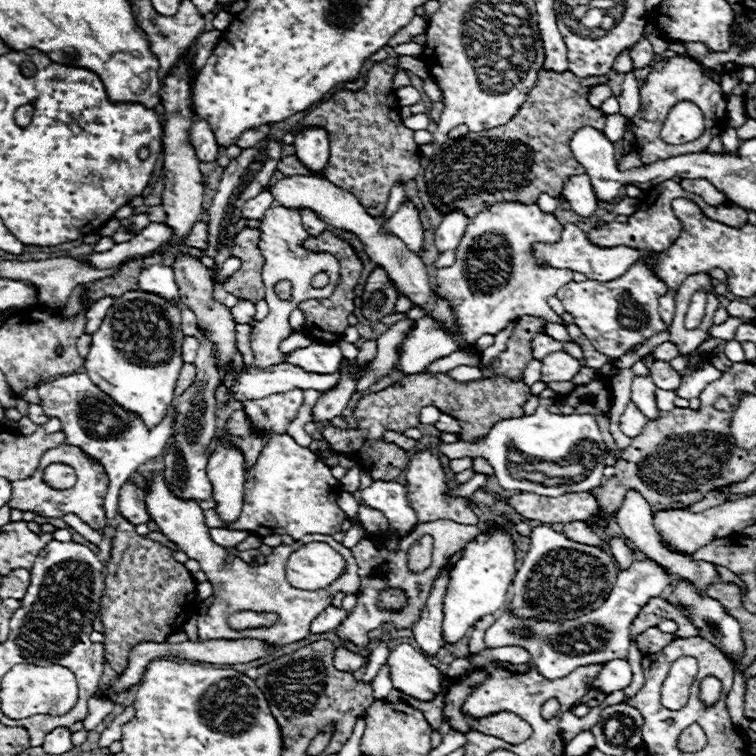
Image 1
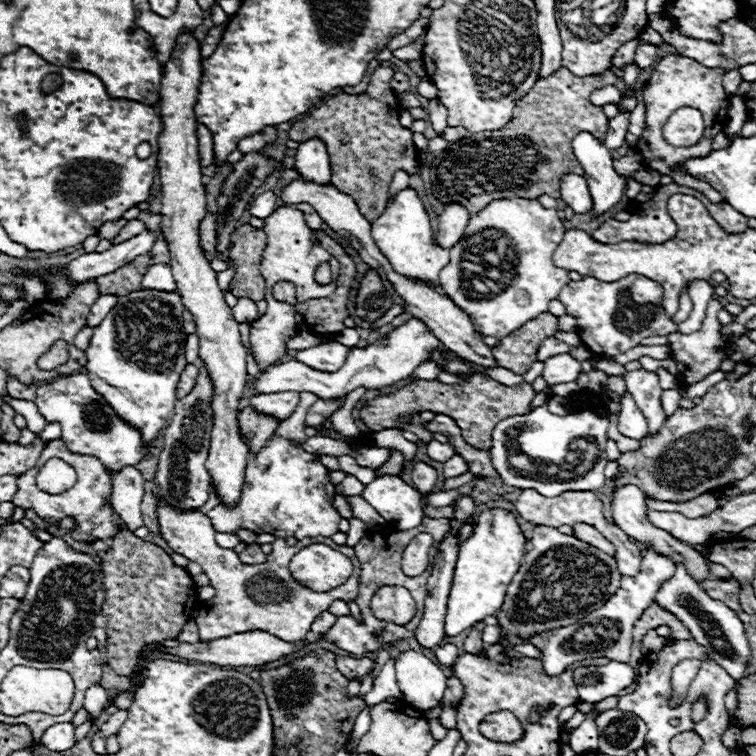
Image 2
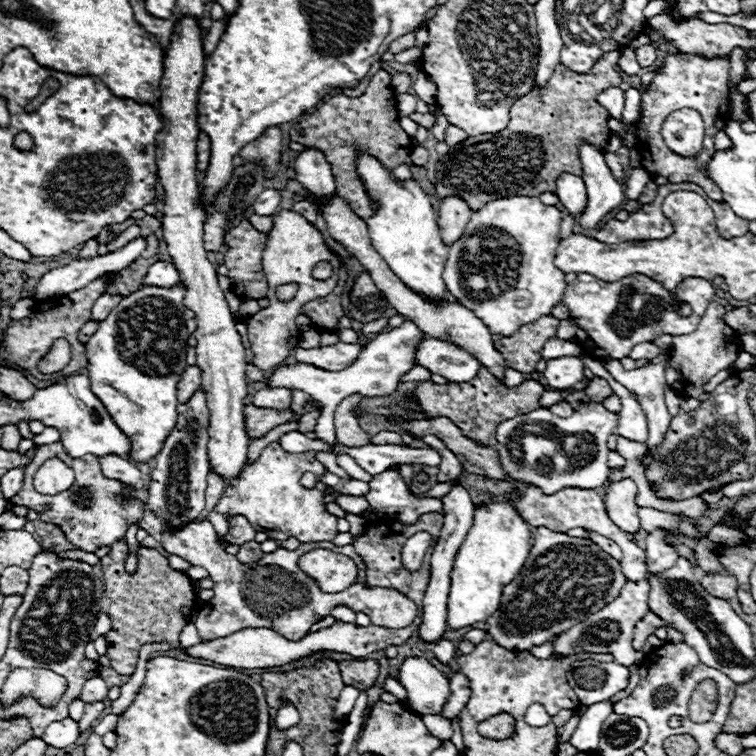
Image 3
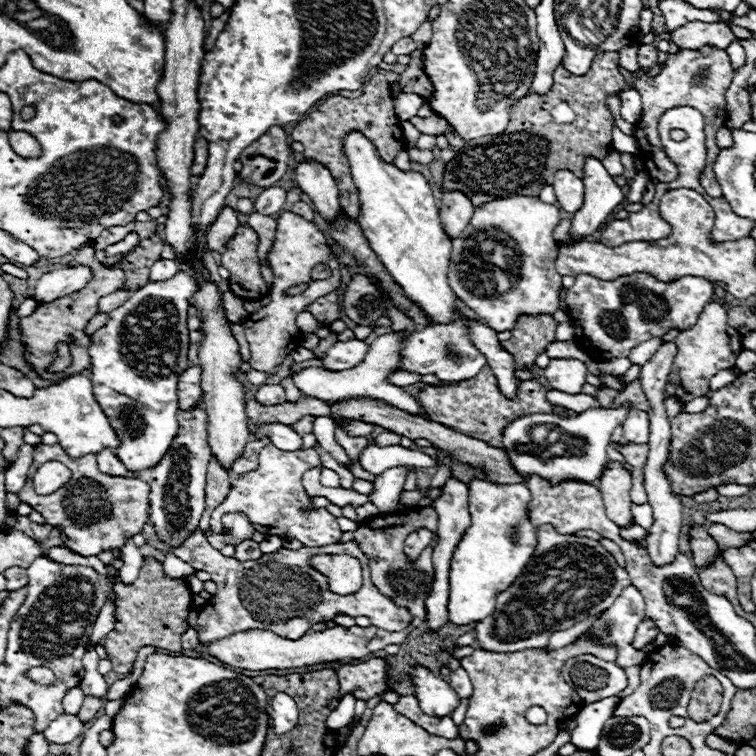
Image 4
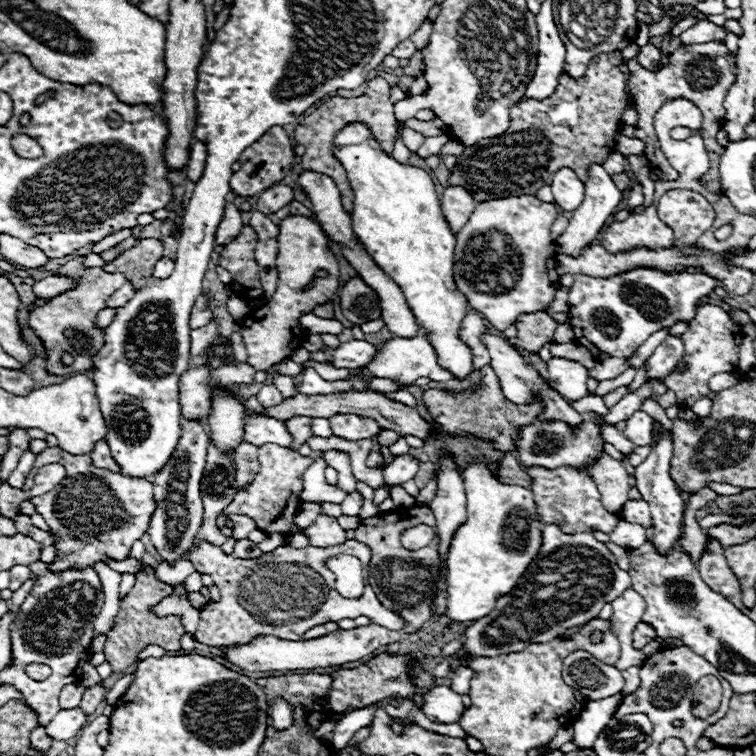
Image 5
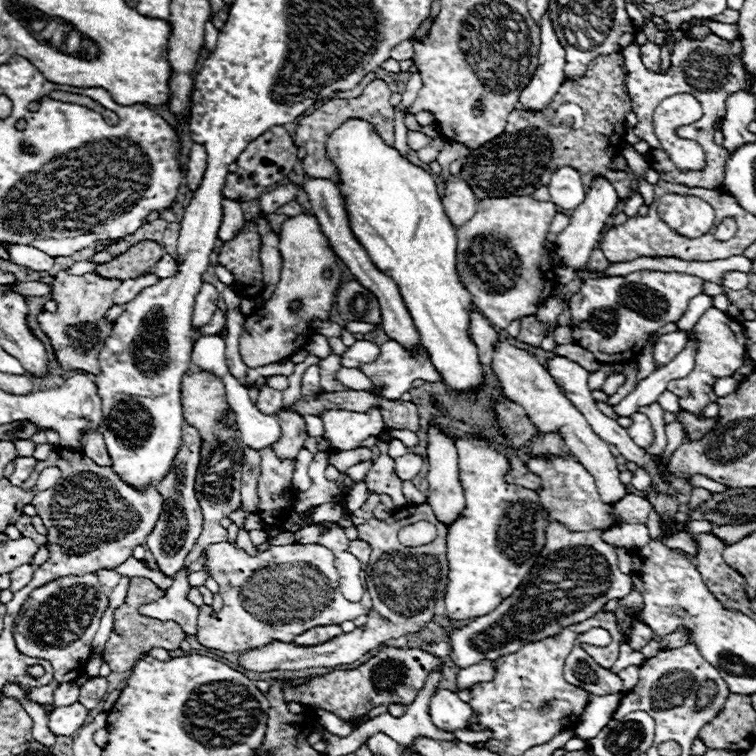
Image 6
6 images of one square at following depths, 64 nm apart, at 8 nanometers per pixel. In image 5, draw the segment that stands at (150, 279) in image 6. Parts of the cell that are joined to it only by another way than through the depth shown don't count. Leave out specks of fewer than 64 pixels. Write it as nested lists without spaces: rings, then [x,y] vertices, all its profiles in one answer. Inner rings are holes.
[[[124,282],[114,294],[112,294],[112,298],[108,298],[108,308],[118,308],[118,306],[124,306],[132,296],[136,294],[136,288],[134,288],[134,284],[132,282]]]

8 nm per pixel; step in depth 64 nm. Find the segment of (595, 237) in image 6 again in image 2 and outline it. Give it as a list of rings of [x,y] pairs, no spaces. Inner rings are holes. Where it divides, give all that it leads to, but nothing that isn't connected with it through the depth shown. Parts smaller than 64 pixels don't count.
[[[580,132],[572,148],[584,168],[584,178],[592,194],[592,214],[600,216],[622,200],[630,174],[618,176],[612,168],[610,150],[588,132]]]

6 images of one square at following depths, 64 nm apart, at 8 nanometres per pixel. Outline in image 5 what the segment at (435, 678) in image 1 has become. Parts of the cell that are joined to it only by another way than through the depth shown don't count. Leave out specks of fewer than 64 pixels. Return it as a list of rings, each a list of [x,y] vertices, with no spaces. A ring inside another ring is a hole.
[[[432,684],[432,688],[426,690],[424,714],[428,720],[438,724],[458,724],[464,710],[466,708],[460,700],[460,694],[452,688]]]

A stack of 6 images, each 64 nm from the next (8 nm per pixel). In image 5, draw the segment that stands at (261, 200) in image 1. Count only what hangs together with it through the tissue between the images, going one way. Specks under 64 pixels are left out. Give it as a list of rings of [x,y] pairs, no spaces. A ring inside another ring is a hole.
[[[274,186],[274,188],[268,188],[266,192],[260,194],[258,198],[258,204],[256,204],[256,210],[262,212],[262,214],[272,214],[280,208],[284,208],[290,200],[294,200],[294,194],[292,194],[292,188],[286,188],[286,186]]]

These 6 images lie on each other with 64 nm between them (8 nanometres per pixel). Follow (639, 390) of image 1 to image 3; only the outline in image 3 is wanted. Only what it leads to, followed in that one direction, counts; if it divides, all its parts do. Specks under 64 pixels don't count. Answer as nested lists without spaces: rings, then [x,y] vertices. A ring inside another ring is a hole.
[[[664,348],[664,350],[662,350],[656,358],[652,358],[646,366],[636,368],[636,370],[630,370],[630,372],[626,372],[626,370],[620,366],[618,360],[604,360],[604,362],[602,362],[604,368],[606,368],[622,386],[626,386],[628,390],[636,392],[636,396],[638,396],[638,400],[640,400],[640,406],[644,408],[644,414],[646,414],[646,418],[648,418],[648,430],[650,430],[650,432],[648,432],[648,442],[646,442],[646,446],[648,446],[648,450],[650,450],[652,456],[658,452],[658,446],[662,444],[662,440],[664,440],[664,436],[666,436],[666,432],[668,432],[670,420],[672,420],[672,416],[668,414],[666,404],[664,404],[664,374],[666,374],[666,366],[668,366],[670,354],[672,354],[672,350],[670,350],[670,348]]]

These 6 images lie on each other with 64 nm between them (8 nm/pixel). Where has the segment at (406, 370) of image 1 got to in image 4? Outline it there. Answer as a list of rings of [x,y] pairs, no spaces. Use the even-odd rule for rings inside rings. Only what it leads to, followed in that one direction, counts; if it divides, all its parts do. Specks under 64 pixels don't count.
[[[390,332],[390,334],[384,334],[378,340],[374,340],[370,344],[370,350],[368,350],[364,362],[360,362],[360,366],[356,366],[356,368],[342,370],[342,372],[324,372],[320,368],[306,368],[300,374],[294,374],[292,378],[294,378],[294,382],[296,382],[296,386],[300,388],[302,394],[314,396],[314,398],[320,398],[320,400],[340,400],[340,398],[352,398],[352,396],[370,396],[370,398],[384,400],[384,402],[388,402],[392,406],[398,406],[402,410],[408,410],[410,414],[420,414],[420,404],[416,402],[414,396],[410,396],[408,392],[384,382],[386,376],[392,374],[392,368],[398,366],[398,362],[400,362],[398,350],[400,350],[400,338],[402,336],[404,334]]]

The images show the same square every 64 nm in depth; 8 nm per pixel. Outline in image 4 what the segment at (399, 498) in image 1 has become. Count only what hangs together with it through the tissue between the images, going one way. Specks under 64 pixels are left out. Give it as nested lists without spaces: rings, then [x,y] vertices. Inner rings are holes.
[[[394,466],[394,468],[384,470],[384,474],[376,476],[376,480],[372,482],[374,490],[370,494],[370,502],[376,504],[382,514],[390,514],[394,510],[400,510],[398,496],[404,488],[404,480],[406,480],[408,470],[412,470],[412,468],[410,466]]]

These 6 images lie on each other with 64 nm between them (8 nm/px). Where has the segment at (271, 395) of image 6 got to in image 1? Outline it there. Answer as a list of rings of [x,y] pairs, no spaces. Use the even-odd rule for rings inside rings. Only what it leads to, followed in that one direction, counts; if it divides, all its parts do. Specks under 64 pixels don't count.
[[[302,390],[272,394],[260,400],[246,400],[244,410],[254,426],[270,430],[272,434],[286,432],[286,426],[296,418],[302,404]]]

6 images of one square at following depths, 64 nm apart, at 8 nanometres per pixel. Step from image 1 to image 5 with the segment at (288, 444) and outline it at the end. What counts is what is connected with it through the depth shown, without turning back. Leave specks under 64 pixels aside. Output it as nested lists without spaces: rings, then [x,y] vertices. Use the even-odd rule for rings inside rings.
[[[268,444],[258,450],[260,460],[260,472],[256,474],[254,482],[246,492],[238,490],[234,502],[224,510],[224,514],[246,514],[256,520],[258,528],[262,532],[284,532],[288,534],[288,528],[294,522],[294,516],[300,506],[300,492],[302,492],[302,472],[314,462],[314,458],[304,458],[298,452],[284,450],[282,446]],[[322,514],[316,518],[316,522],[310,528],[300,530],[300,532],[310,536],[312,546],[322,546],[322,548],[340,546],[340,544],[344,544],[348,540],[346,530],[336,522],[336,518],[322,516]]]

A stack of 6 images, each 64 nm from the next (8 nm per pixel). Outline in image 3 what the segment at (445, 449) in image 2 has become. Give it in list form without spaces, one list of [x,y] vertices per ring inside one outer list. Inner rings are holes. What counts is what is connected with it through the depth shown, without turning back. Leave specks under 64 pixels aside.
[[[286,432],[278,438],[278,444],[286,452],[304,452],[304,450],[314,450],[314,452],[330,452],[320,440],[308,440],[300,432]],[[366,444],[360,448],[346,448],[340,446],[346,454],[350,454],[356,464],[366,470],[368,474],[376,476],[384,470],[400,464],[422,464],[422,466],[438,466],[440,454],[436,454],[432,448],[408,448],[408,446],[396,446],[396,444]]]

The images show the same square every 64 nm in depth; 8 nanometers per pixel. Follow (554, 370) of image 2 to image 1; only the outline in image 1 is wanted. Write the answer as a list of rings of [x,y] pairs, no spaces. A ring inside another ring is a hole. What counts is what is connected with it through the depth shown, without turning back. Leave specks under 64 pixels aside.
[[[568,352],[548,354],[542,360],[542,382],[568,382],[580,370],[580,362],[572,358]]]

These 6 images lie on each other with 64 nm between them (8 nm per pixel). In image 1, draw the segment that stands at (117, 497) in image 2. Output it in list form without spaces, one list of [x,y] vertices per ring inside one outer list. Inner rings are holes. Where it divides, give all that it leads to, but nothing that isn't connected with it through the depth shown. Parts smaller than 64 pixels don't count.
[[[126,480],[118,492],[118,512],[124,514],[128,522],[134,526],[146,524],[150,520],[146,512],[146,502],[144,502],[144,490],[134,484],[134,480]]]

